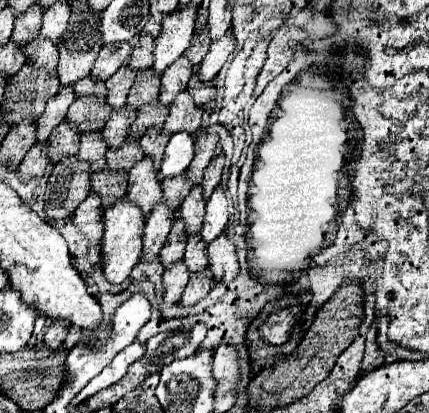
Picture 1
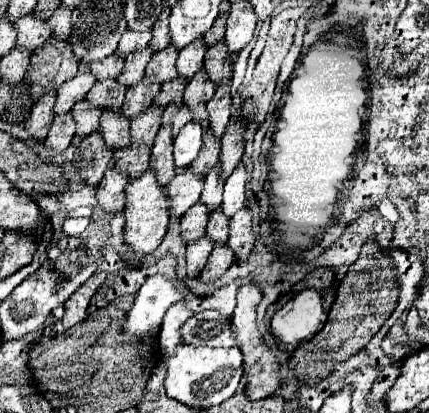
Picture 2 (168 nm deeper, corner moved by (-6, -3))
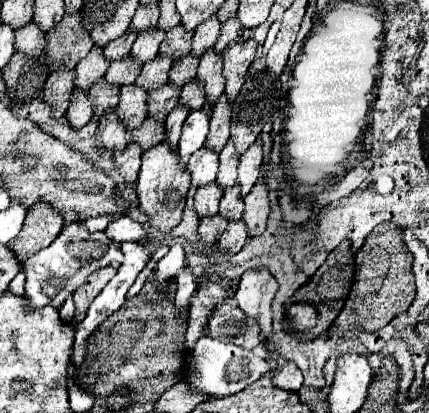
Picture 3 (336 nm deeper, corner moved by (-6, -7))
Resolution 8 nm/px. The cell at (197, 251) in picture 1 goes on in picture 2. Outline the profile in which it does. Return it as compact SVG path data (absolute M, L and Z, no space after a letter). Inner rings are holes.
M222 208L212 210L210 220L208 220L208 226L206 226L206 234L208 234L216 244L222 244L222 242L228 240L228 230L230 230L230 218L224 216Z

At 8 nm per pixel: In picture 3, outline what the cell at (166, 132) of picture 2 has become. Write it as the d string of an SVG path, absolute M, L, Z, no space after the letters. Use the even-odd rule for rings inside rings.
M176 106L168 118L166 118L166 142L170 144L170 148L174 150L178 146L178 138L180 138L180 130L182 130L182 124L188 116L188 108L186 106Z

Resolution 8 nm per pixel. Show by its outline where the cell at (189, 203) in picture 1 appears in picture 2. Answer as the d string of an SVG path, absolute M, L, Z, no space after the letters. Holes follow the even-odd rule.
M218 162L218 164L206 174L206 186L204 186L204 192L202 192L202 196L200 196L200 200L210 208L210 212L222 204L224 180L220 178L220 172L222 172L222 166L220 166L220 162Z

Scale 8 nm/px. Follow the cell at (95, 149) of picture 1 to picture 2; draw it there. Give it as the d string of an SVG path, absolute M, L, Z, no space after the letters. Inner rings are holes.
M106 110L100 120L100 130L106 144L114 150L122 148L122 144L130 144L130 118L122 112Z

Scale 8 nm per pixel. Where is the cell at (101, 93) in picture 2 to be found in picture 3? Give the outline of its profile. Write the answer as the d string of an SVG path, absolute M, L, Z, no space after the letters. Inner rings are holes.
M126 56L124 60L112 62L104 78L106 78L108 84L116 84L118 88L130 86L136 80L136 76L140 74L140 70L142 70L142 66L138 66L138 64L140 62L136 62L132 56Z

